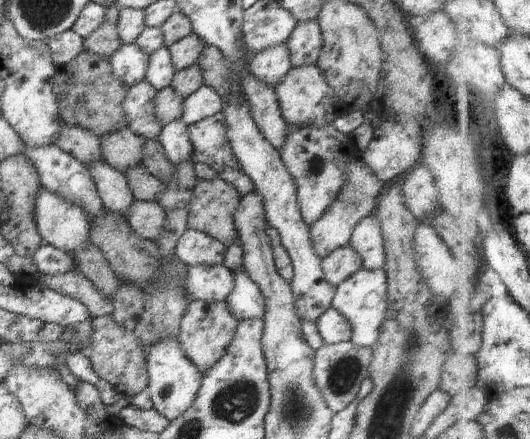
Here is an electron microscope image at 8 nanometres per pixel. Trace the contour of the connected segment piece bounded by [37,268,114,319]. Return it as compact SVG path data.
M77 268L68 272L66 275L49 276L38 274L39 282L37 287L47 287L63 296L74 298L86 306L92 318L112 316L114 306L102 292L96 289L96 286L85 278Z

